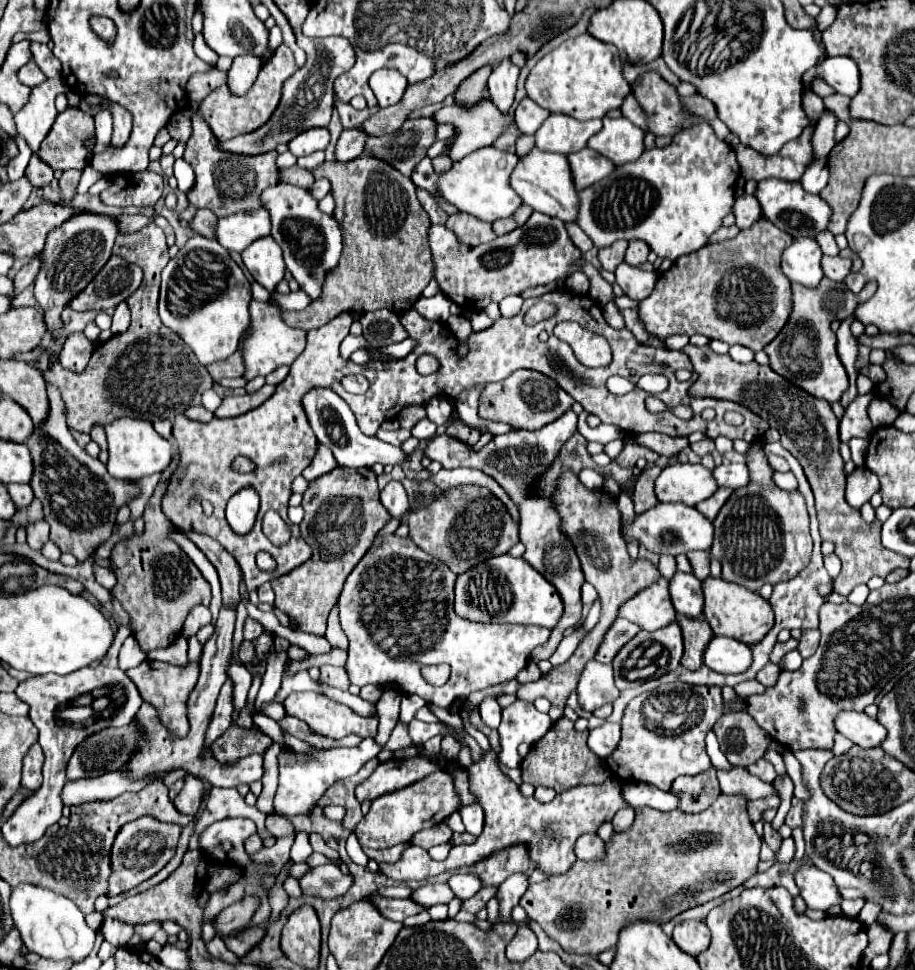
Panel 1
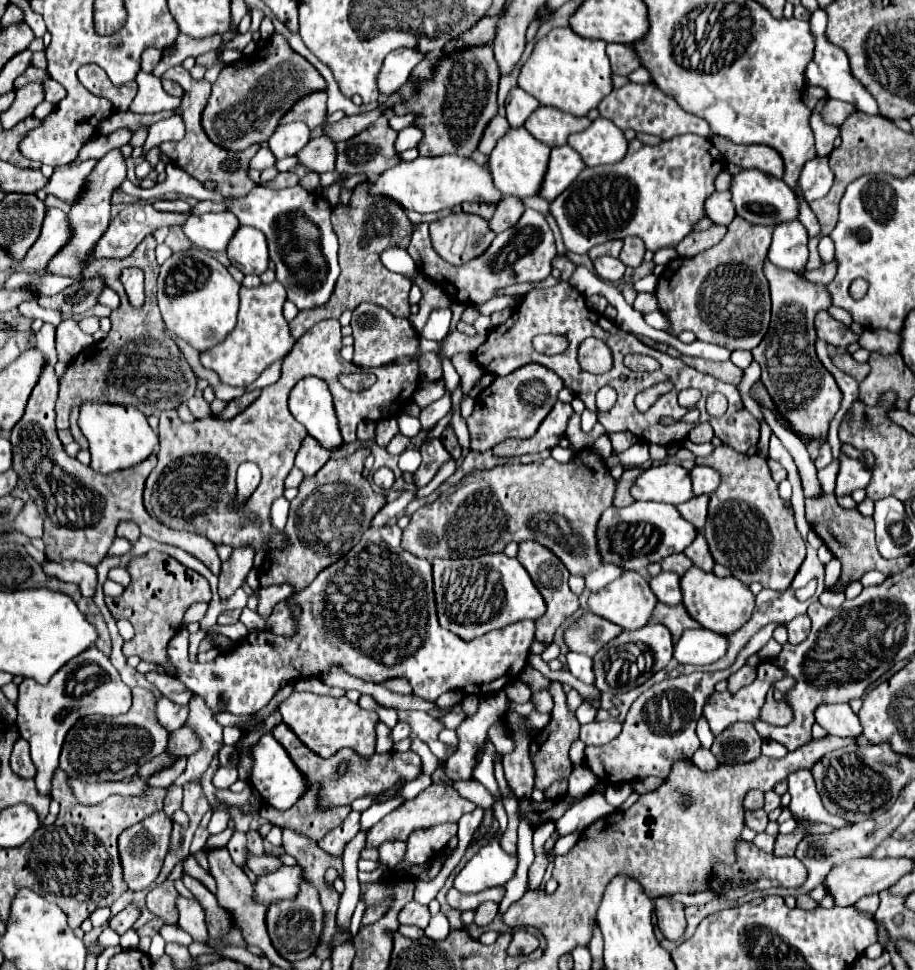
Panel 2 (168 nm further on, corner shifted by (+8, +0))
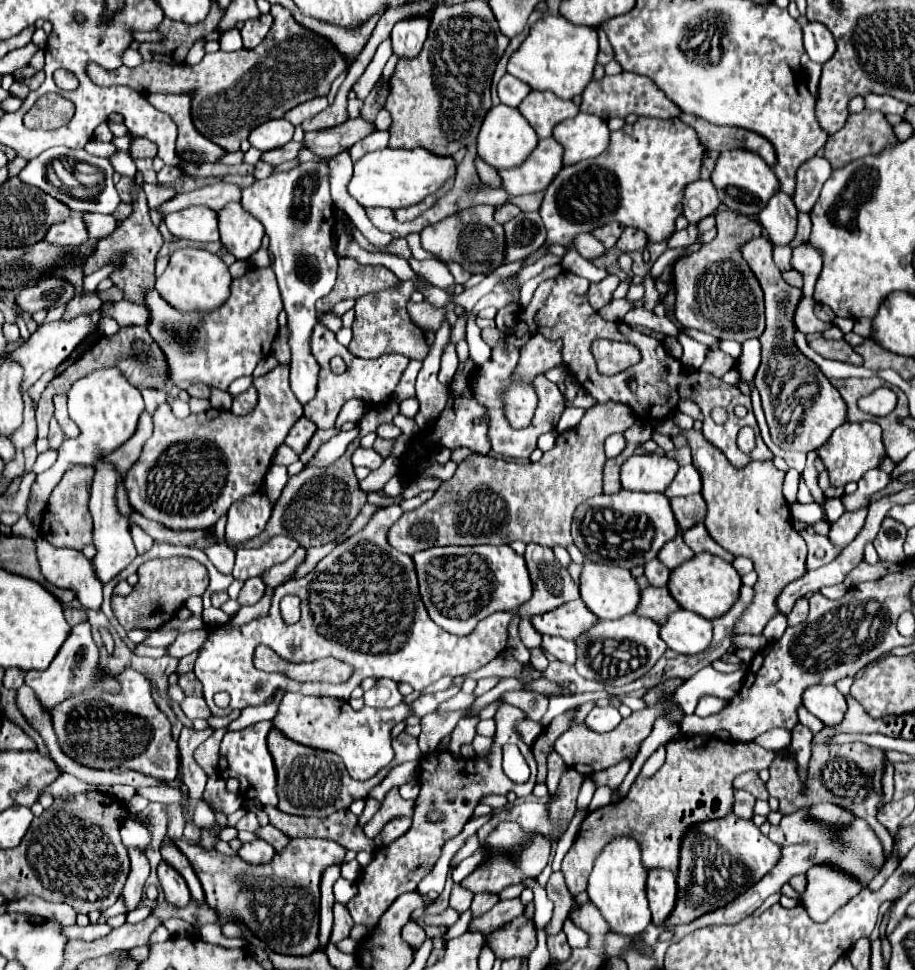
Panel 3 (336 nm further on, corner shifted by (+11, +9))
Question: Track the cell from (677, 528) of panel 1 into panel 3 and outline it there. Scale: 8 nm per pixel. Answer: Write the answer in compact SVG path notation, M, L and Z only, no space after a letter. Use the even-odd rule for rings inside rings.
M620 489L616 495L598 495L598 497L588 499L586 503L582 503L576 509L574 521L572 521L574 545L586 555L586 559L590 559L594 563L606 563L606 565L622 565L626 569L638 567L638 565L644 565L644 563L656 559L658 551L668 541L676 539L678 533L680 533L678 521L674 517L670 501L664 493L636 493L636 491Z

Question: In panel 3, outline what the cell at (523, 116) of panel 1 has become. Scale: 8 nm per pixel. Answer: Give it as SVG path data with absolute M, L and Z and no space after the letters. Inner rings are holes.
M508 73L498 83L498 97L508 107L518 107L530 91L532 89L524 81L520 81L520 79L516 79L516 77L508 75Z

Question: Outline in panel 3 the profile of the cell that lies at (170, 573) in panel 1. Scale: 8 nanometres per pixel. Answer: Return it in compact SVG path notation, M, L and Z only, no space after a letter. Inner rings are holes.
M188 557L152 559L138 567L138 583L134 585L130 595L112 597L112 611L126 631L132 629L156 631L176 617L176 611L184 607L188 597L204 595L206 589L208 589L208 571L202 563Z

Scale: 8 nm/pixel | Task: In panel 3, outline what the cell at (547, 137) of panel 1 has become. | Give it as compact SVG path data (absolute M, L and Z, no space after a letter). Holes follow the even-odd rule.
M532 91L518 109L526 117L526 121L534 127L540 139L550 137L558 123L576 117L580 113L574 101L564 101L550 91Z

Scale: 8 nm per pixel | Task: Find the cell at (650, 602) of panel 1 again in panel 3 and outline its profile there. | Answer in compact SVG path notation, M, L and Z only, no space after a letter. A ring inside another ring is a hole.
M588 561L580 575L580 595L586 607L600 619L620 619L636 611L640 603L640 587L628 569L618 565L600 565Z

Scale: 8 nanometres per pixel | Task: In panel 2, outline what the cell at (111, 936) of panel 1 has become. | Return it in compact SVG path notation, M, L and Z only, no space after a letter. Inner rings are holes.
M129 904L125 910L121 910L117 916L113 916L113 918L109 920L109 926L111 926L115 932L125 934L125 932L137 922L139 916L141 916L141 910L137 908L137 904Z

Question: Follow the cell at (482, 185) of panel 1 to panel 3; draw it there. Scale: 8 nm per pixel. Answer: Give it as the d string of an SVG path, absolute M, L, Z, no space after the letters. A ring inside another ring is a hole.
M422 147L412 151L408 149L380 149L366 153L360 161L354 163L354 175L348 185L348 193L362 207L388 207L400 209L410 207L436 193L450 177L456 177L456 161L452 157L434 155Z

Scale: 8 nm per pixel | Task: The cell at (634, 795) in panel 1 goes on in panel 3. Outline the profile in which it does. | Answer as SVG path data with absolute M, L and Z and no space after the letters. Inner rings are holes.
M598 787L594 793L594 799L590 803L590 809L598 809L612 803L612 789L610 787Z

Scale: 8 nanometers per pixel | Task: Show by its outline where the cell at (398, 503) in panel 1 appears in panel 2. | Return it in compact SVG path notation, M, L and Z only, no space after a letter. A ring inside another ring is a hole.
M379 468L373 472L373 482L381 488L391 488L395 478L393 478L393 472L389 468Z

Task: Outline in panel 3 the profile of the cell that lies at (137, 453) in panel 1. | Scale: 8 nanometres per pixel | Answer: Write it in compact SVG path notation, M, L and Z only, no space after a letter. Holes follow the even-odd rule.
M108 367L108 369L94 371L88 377L82 377L68 391L68 413L70 413L70 419L80 427L80 435L74 439L66 439L58 448L54 467L50 467L46 473L42 473L34 481L30 489L30 497L28 497L26 517L30 521L40 517L40 509L48 501L48 491L60 481L62 471L71 469L77 464L91 465L96 457L106 457L112 451L116 451L120 445L124 445L136 433L142 411L144 411L144 401L140 391L132 387L118 369Z

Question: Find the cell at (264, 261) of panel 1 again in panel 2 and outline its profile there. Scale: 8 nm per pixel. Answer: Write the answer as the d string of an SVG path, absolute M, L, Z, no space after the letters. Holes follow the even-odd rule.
M239 226L235 238L227 246L229 262L239 268L243 274L261 274L267 270L269 252L267 240L257 228Z

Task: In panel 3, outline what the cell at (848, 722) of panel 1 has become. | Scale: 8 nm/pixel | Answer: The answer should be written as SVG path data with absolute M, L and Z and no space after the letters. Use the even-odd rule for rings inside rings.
M814 685L804 693L804 707L824 725L838 725L848 709L846 697L834 685Z

